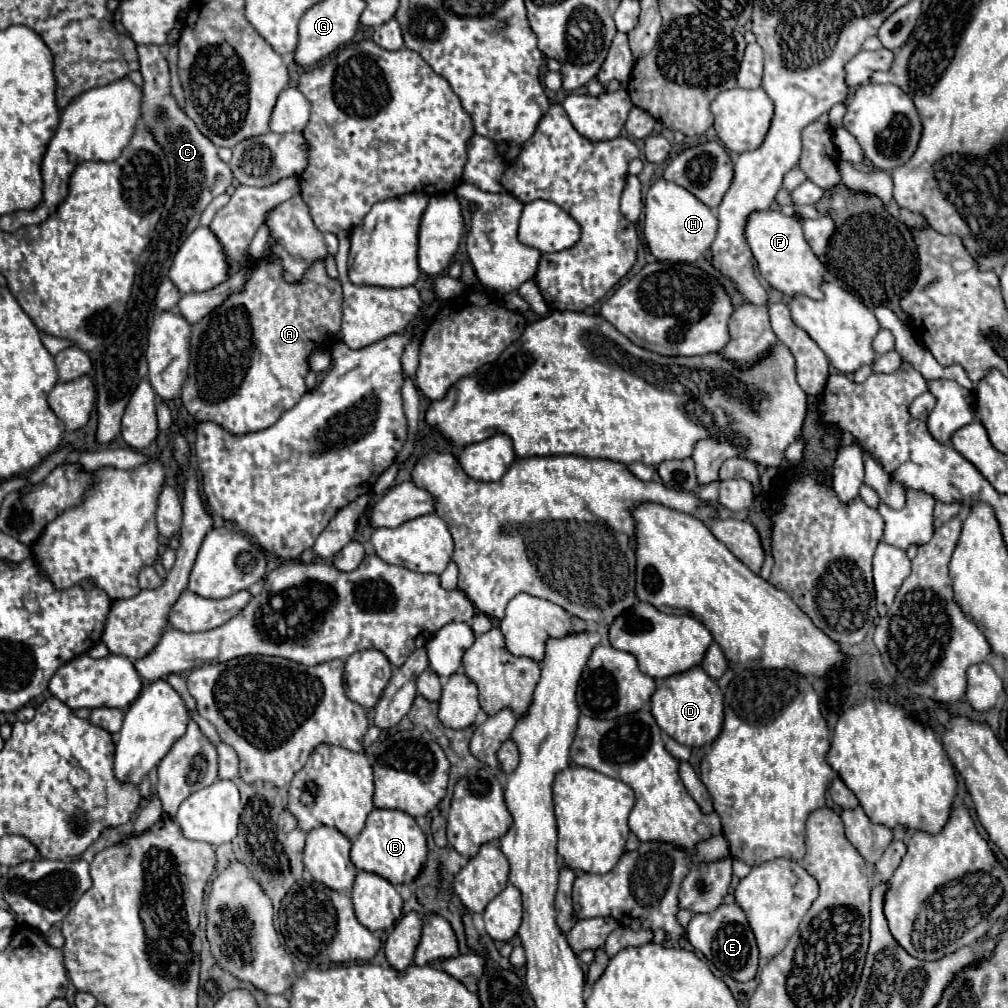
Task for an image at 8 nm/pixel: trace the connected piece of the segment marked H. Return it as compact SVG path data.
M663 178L649 188L645 196L643 236L647 240L651 254L657 260L695 262L709 250L711 242L715 240L715 234L717 234L717 216L691 192Z

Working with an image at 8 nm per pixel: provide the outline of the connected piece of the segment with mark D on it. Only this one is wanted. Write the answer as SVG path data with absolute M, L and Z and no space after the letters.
M695 666L683 674L669 676L659 682L651 696L651 714L659 728L683 746L699 748L711 744L723 726L723 694L715 680L711 680L701 666Z

